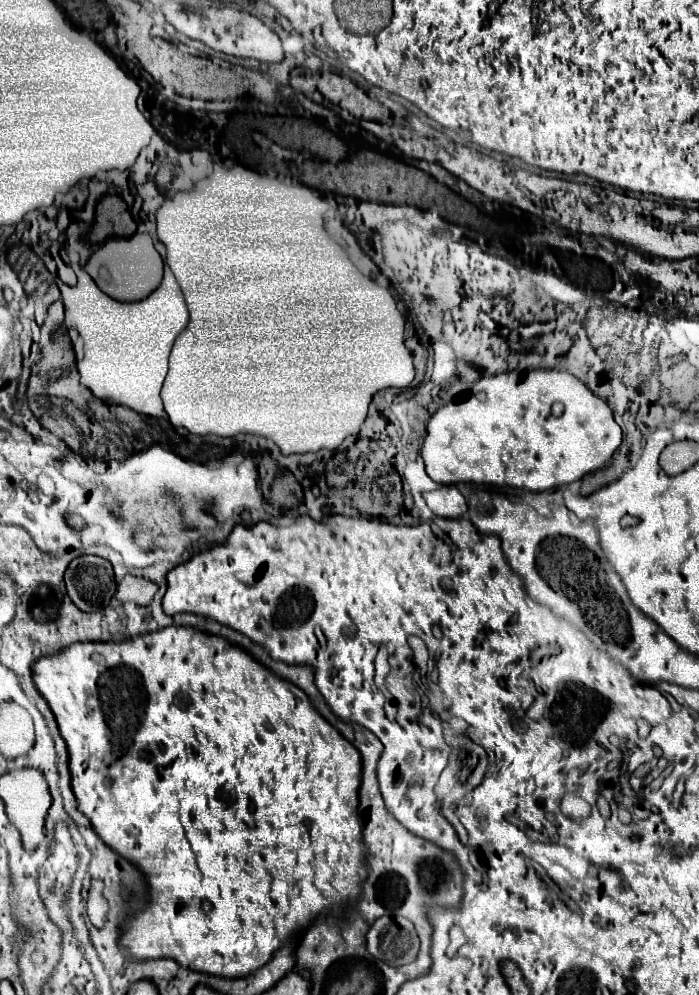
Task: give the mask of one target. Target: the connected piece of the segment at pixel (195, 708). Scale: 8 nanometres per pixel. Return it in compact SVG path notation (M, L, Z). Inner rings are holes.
M164 628L152 634L134 636L128 642L80 642L60 654L40 658L32 668L34 684L50 704L60 734L68 746L72 788L78 800L78 810L90 820L92 828L106 846L148 874L150 902L142 914L124 924L122 932L122 946L134 960L166 956L196 972L220 978L248 978L258 968L268 964L276 950L308 930L318 918L338 914L344 904L360 896L362 884L368 878L368 850L356 814L362 770L360 754L348 740L344 740L344 736L340 736L340 732L336 732L336 728L324 722L308 696L296 684L270 674L244 650L228 644L226 640L192 632L192 628ZM202 900L212 902L210 912L200 910Z

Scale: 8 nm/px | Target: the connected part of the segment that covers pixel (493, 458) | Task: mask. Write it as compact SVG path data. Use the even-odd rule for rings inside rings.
M530 370L530 372L504 372L504 374L498 374L498 376L488 376L488 378L482 378L474 384L472 388L472 394L468 400L464 402L458 402L458 404L446 404L442 406L428 422L426 426L426 436L424 436L424 442L422 442L422 458L424 458L424 464L426 464L426 474L438 482L438 484L456 484L456 482L478 482L478 484L496 484L496 486L510 486L510 488L522 488L522 490L530 490L530 492L544 492L544 490L550 490L550 488L556 488L556 486L562 486L562 484L570 484L570 482L576 482L580 480L584 474L590 474L602 466L606 466L614 452L620 448L622 444L622 430L620 426L616 424L614 416L612 416L612 410L610 406L598 398L596 394L592 394L588 390L588 386L584 382L580 382L576 376L568 374L568 372L560 372L560 370ZM552 404L564 404L564 412L560 416L554 416L552 414Z

